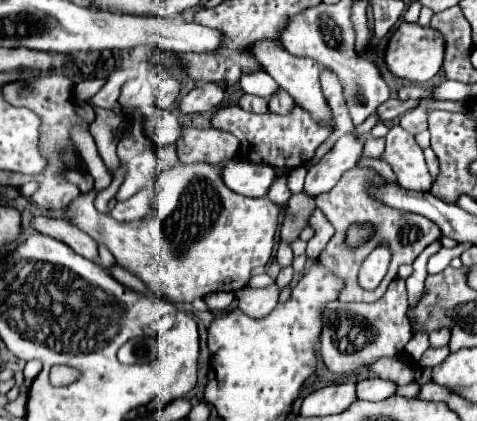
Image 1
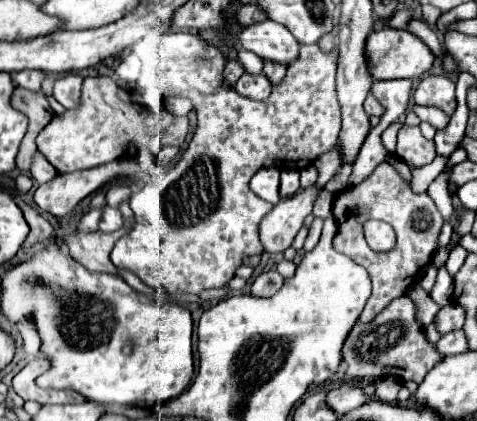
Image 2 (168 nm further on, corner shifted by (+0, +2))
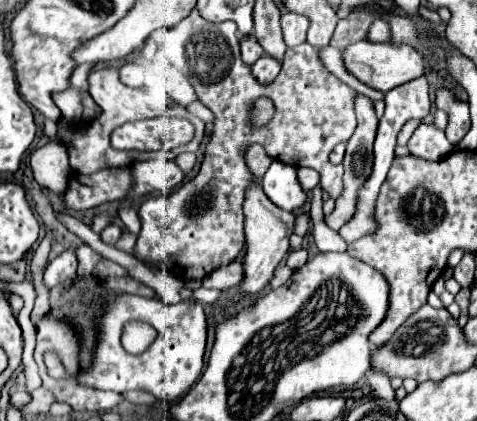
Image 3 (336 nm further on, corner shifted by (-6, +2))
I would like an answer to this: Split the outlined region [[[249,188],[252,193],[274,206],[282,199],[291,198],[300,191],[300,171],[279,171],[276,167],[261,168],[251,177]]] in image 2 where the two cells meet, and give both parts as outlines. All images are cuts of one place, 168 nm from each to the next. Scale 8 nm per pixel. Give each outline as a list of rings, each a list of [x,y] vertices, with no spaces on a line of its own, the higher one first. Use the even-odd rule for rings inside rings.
[[[264,167],[259,169],[251,177],[249,188],[252,193],[257,194],[262,200],[270,202],[271,205],[278,204],[280,198],[280,171],[275,167]]]
[[[295,169],[280,171],[280,198],[291,198],[298,191],[300,191],[300,171]]]

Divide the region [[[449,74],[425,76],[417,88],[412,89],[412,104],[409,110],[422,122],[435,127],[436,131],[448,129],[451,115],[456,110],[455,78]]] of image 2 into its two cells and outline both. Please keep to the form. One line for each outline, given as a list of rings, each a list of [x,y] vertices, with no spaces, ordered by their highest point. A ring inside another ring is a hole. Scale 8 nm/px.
[[[449,74],[425,76],[420,79],[417,88],[412,89],[412,104],[440,108],[446,115],[453,115],[457,100],[455,78]]]
[[[411,104],[409,110],[417,115],[422,122],[427,122],[435,127],[436,131],[441,131],[443,129],[448,129],[449,121],[451,121],[450,116],[442,112],[440,108],[433,106],[420,106],[417,104]]]

